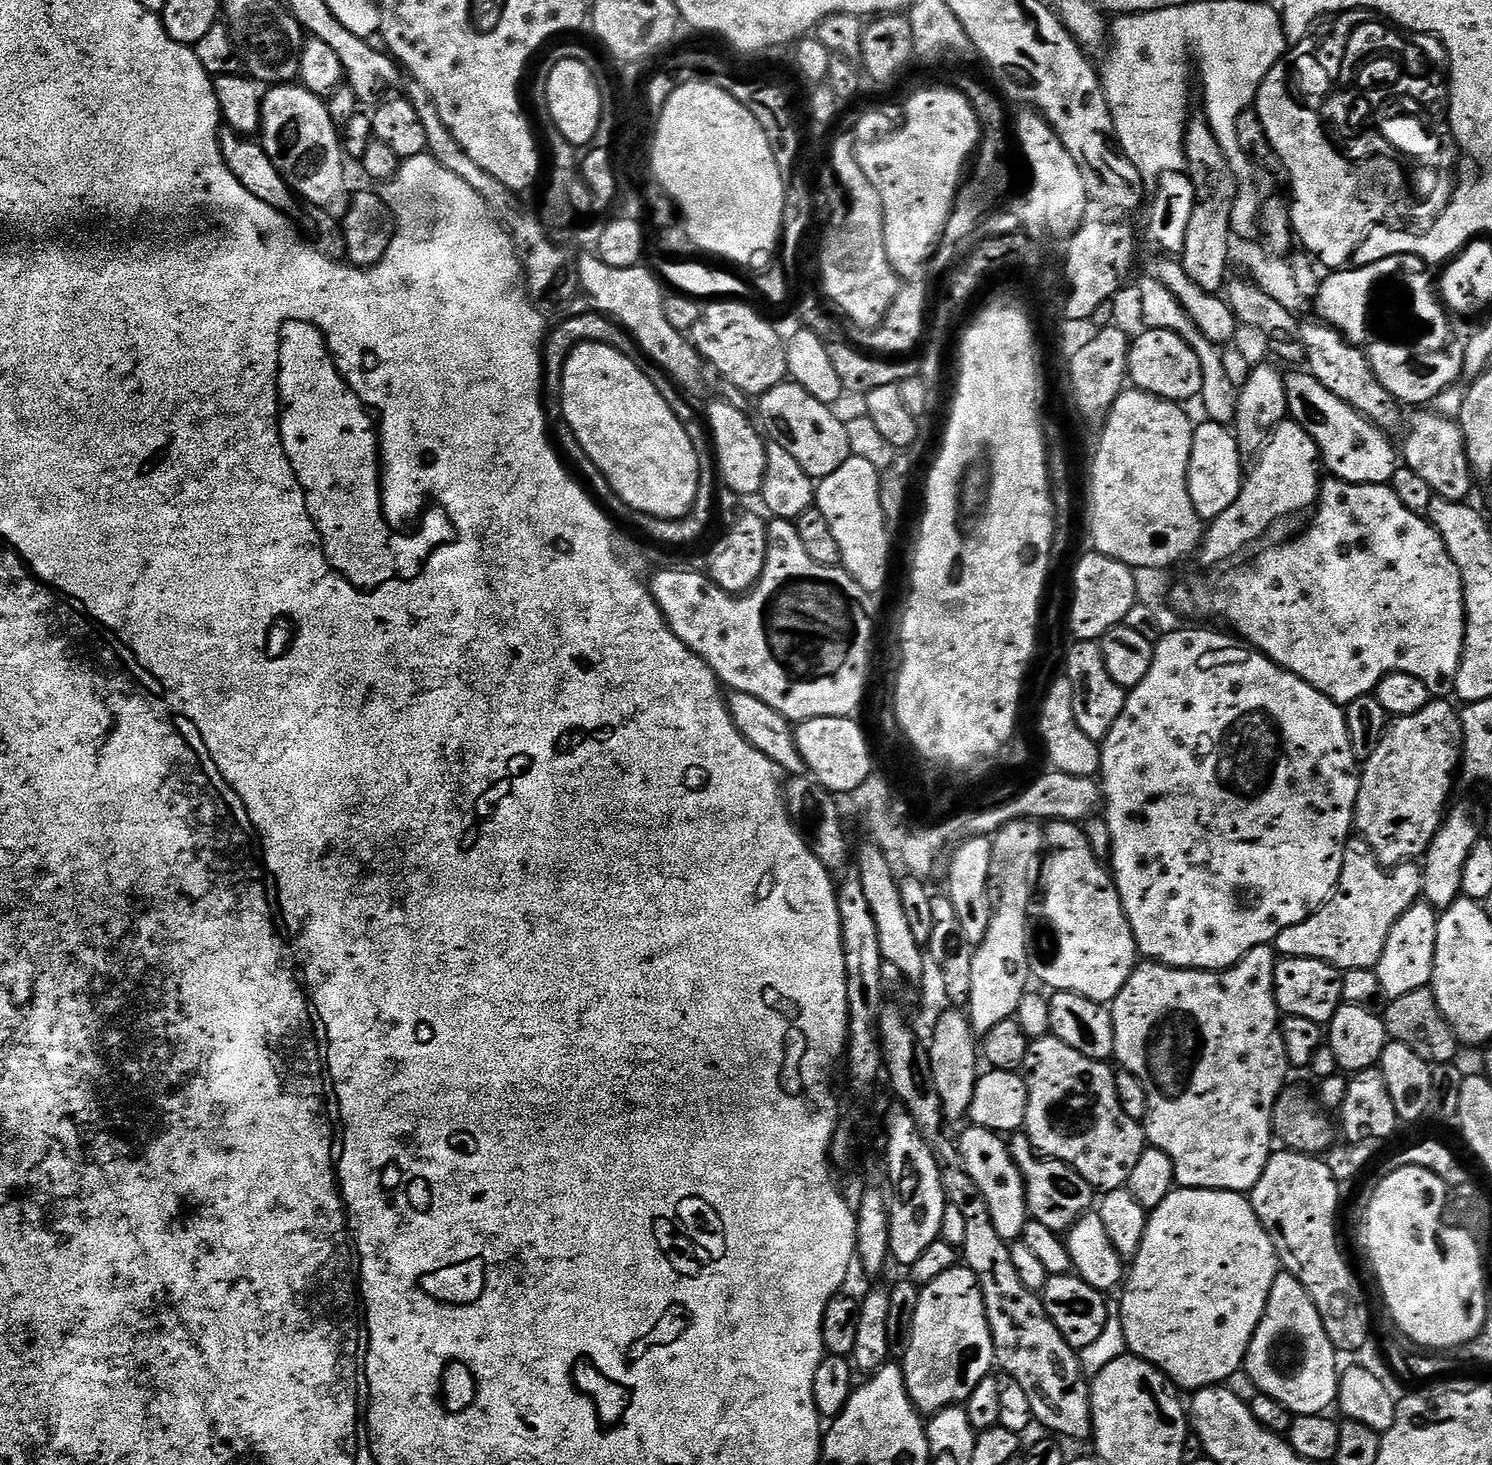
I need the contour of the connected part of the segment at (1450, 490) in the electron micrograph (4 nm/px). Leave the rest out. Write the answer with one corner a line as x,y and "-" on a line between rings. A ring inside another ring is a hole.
1416,410
1407,417
1406,432
1408,437
1402,444
1402,460
1414,474
1418,474
1430,485
1430,490
1437,496
1447,500
1467,501
1472,492
1474,473
1468,461
1468,451
1464,435
1455,419
1447,420
1432,410

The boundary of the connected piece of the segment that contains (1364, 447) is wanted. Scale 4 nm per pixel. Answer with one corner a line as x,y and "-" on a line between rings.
1288,372
1284,377
1288,416
1301,424
1320,447
1320,458
1333,477
1351,484
1388,484
1398,467
1398,448
1391,444
1389,433
1370,423
1354,406
1330,394
1311,372

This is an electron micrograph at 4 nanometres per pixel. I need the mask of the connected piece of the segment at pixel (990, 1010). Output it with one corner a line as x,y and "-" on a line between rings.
1004,896
1004,900
1012,900
1012,904
1008,904
1000,916
990,918
984,941
972,953
971,987
966,1011
973,1032
980,1038
994,1030
998,1022
1013,1019
1018,1010
1018,1002
1022,1002
1024,993
1030,988
1028,908
1033,907
1034,901
1028,896

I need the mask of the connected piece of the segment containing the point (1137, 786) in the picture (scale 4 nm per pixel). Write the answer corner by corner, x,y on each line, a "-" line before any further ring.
1184,628
1181,632
1165,631
1164,637
1155,641
1156,653
1154,654
1154,662
1150,666
1150,674
1146,674
1146,678
1142,678
1142,682
1138,682
1138,686
1128,692
1128,701
1124,703
1122,714
1118,714
1118,722
1114,722
1110,734
1106,734
1106,738
1100,744
1098,780
1102,785
1103,807
1105,809
1108,807
1106,819
1110,826
1110,842
1112,843
1110,875
1116,881
1116,889
1120,895
1124,913
1136,939
1137,953
1145,961
1164,964
1167,968
1194,968
1202,972
1218,972
1225,968
1233,968
1250,950
1271,945
1278,938
1278,934
1282,934
1282,930
1286,930
1290,926
1298,926
1298,922
1313,916
1331,898
1333,890
1336,889
1342,870
1344,846
1348,843
1350,833
1354,828
1356,799
1360,789
1362,768
1354,754
1354,746
1350,746
1350,730
1346,730
1344,708
1334,703
1330,698
1326,698
1326,694
1314,690
1314,686
1310,686
1293,672
1287,672
1284,668
1278,667
1270,657
1258,651
1257,648
1253,648
1251,644
1227,631
1225,632
1211,632
1208,628

